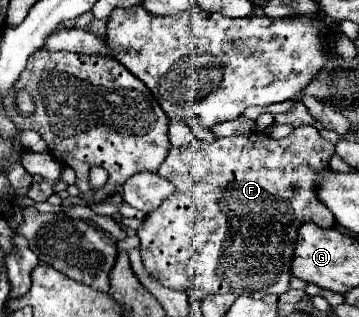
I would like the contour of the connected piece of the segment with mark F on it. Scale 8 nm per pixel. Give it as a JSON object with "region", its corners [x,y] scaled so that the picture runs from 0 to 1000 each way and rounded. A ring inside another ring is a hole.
{"region":[[[852,394],[852,401],[825,401],[813,426],[802,426],[797,438],[758,438],[747,426],[735,426],[735,457],[535,457],[535,464],[479,464],[457,502],[457,514],[440,527],[440,552],[468,565],[485,590],[490,609],[462,628],[435,666],[423,666],[396,716],[379,729],[396,779],[390,779],[390,804],[396,804],[396,830],[407,842],[407,855],[440,880],[440,893],[457,893],[457,905],[485,912],[485,918],[518,918],[529,937],[540,937],[546,950],[568,950],[585,931],[630,931],[630,924],[696,924],[696,937],[708,943],[730,943],[747,924],[797,924],[808,912],[808,842],[813,842],[813,804],[819,804],[819,779],[825,779],[825,741],[841,703],[880,703],[903,722],[919,722],[936,697],[925,666],[891,640],[886,609],[880,609],[880,584],[897,565],[897,552],[919,552],[930,546],[919,533],[919,502],[930,489],[930,457],[919,445],[908,445],[891,413],[875,394]]]}

